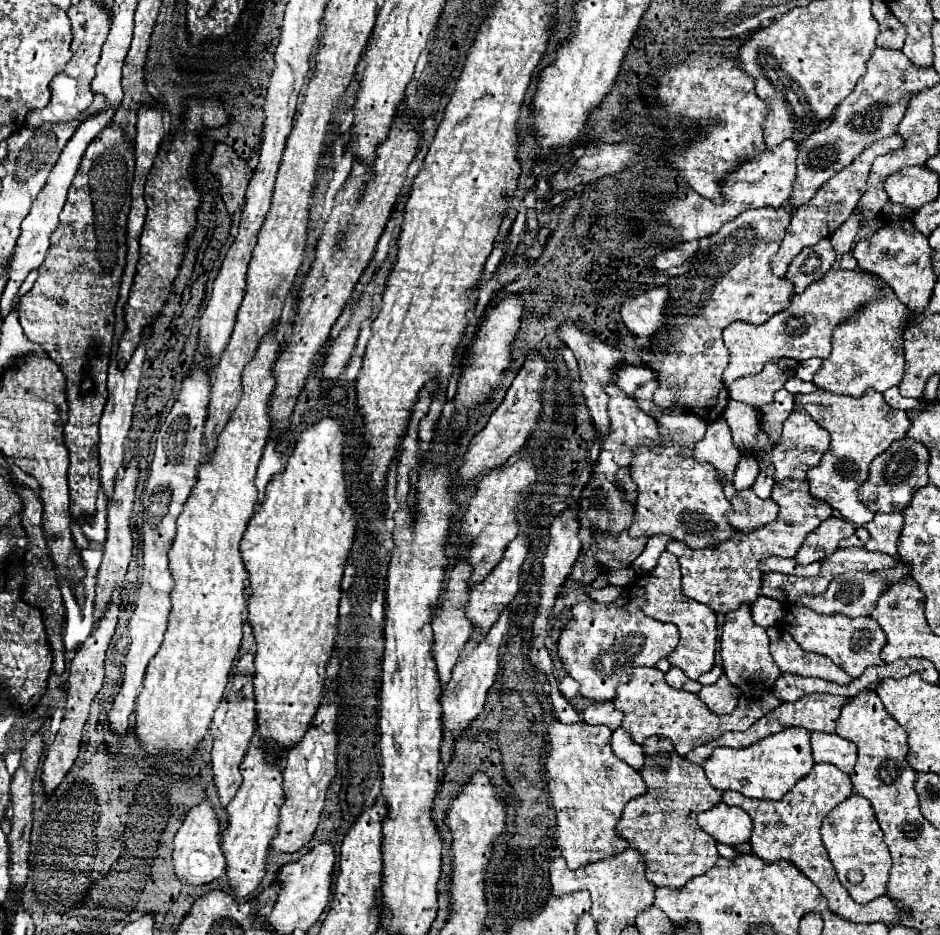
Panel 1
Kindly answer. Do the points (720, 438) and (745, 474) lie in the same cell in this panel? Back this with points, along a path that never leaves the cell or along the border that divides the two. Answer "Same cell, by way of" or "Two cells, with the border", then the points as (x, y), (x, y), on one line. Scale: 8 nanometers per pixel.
Two cells, with the border (736, 491), (735, 488), (733, 488), (732, 481), (733, 476), (735, 475), (737, 464), (740, 462), (743, 452)

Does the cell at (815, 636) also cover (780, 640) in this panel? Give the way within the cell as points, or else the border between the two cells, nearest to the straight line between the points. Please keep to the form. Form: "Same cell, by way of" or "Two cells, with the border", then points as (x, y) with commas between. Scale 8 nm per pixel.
Two cells, with the border (779, 626), (786, 630), (805, 652), (816, 652), (817, 654), (827, 656), (827, 658), (830, 658), (839, 668), (842, 668), (854, 679)

